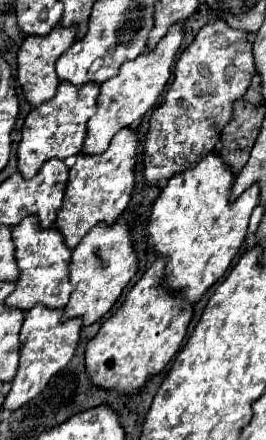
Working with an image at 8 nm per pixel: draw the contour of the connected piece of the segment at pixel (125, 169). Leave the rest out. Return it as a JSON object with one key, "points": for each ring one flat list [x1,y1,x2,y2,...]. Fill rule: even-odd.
{"points":[[120,130,112,142,110,148,104,154,98,156,84,156,78,154,76,166,70,168,64,202,58,210,56,228,66,240,66,246,74,250,78,242,88,234,90,228,96,224,114,224,118,216,124,212,126,204,130,202,130,194,134,188,134,164,136,164,136,148,138,138,134,130]]}

